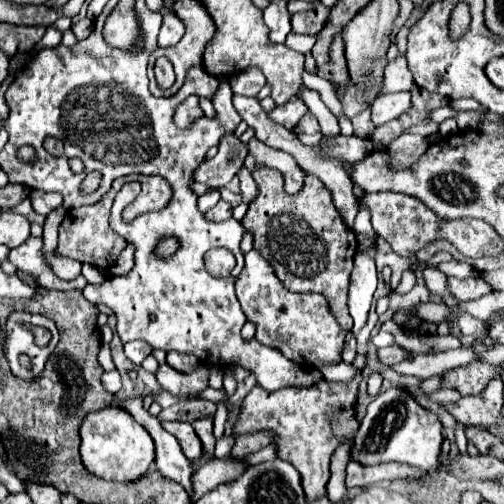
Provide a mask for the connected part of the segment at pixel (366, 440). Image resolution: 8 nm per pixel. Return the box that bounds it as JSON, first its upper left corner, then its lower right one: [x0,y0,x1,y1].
[350,388,442,474]

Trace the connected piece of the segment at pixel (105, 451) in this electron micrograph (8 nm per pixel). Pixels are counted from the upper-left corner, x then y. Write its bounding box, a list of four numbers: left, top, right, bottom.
[80,406,154,484]

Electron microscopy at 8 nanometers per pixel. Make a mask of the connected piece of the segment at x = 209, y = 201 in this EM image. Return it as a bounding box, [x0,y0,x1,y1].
[198,190,220,212]

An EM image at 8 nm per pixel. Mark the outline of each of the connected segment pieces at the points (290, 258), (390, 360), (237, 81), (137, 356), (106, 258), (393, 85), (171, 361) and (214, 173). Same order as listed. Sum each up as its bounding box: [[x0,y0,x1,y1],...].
[[242,168,358,330],[378,346,406,366],[229,66,266,97],[124,342,150,364],[56,174,160,270],[384,56,414,92],[166,352,200,372],[194,132,248,188]]

